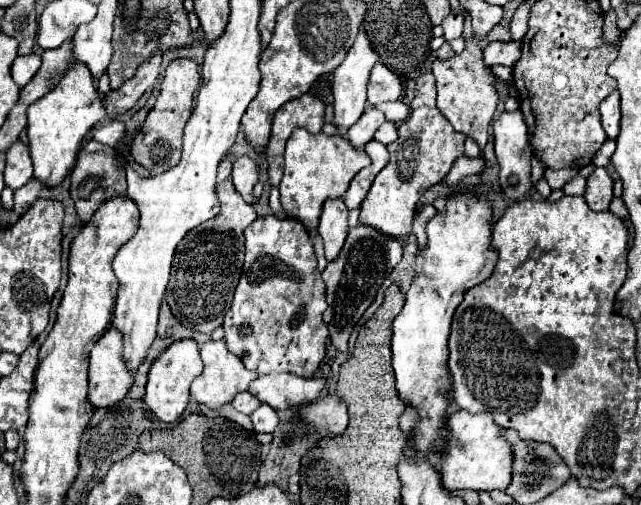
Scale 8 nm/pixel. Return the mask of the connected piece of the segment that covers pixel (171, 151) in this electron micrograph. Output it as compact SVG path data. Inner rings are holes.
M175 59L163 77L161 83L161 93L155 101L155 107L149 111L145 123L143 123L143 133L137 135L133 141L133 159L143 165L145 169L151 169L153 175L163 173L171 167L175 167L181 159L181 141L183 141L183 129L191 117L193 111L193 95L199 87L199 69L193 59Z

